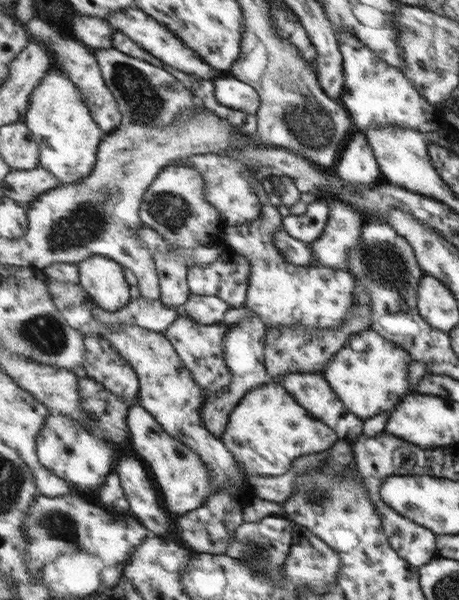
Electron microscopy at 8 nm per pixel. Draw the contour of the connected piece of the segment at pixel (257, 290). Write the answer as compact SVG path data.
M264 206L261 216L255 221L225 228L224 241L235 253L249 258L251 263L251 280L248 288L246 306L259 315L267 328L301 325L308 329L332 329L340 327L345 320L353 316L356 305L356 278L349 271L329 268L315 268L287 264L284 254L276 244L278 230L284 228L284 217L275 206Z

